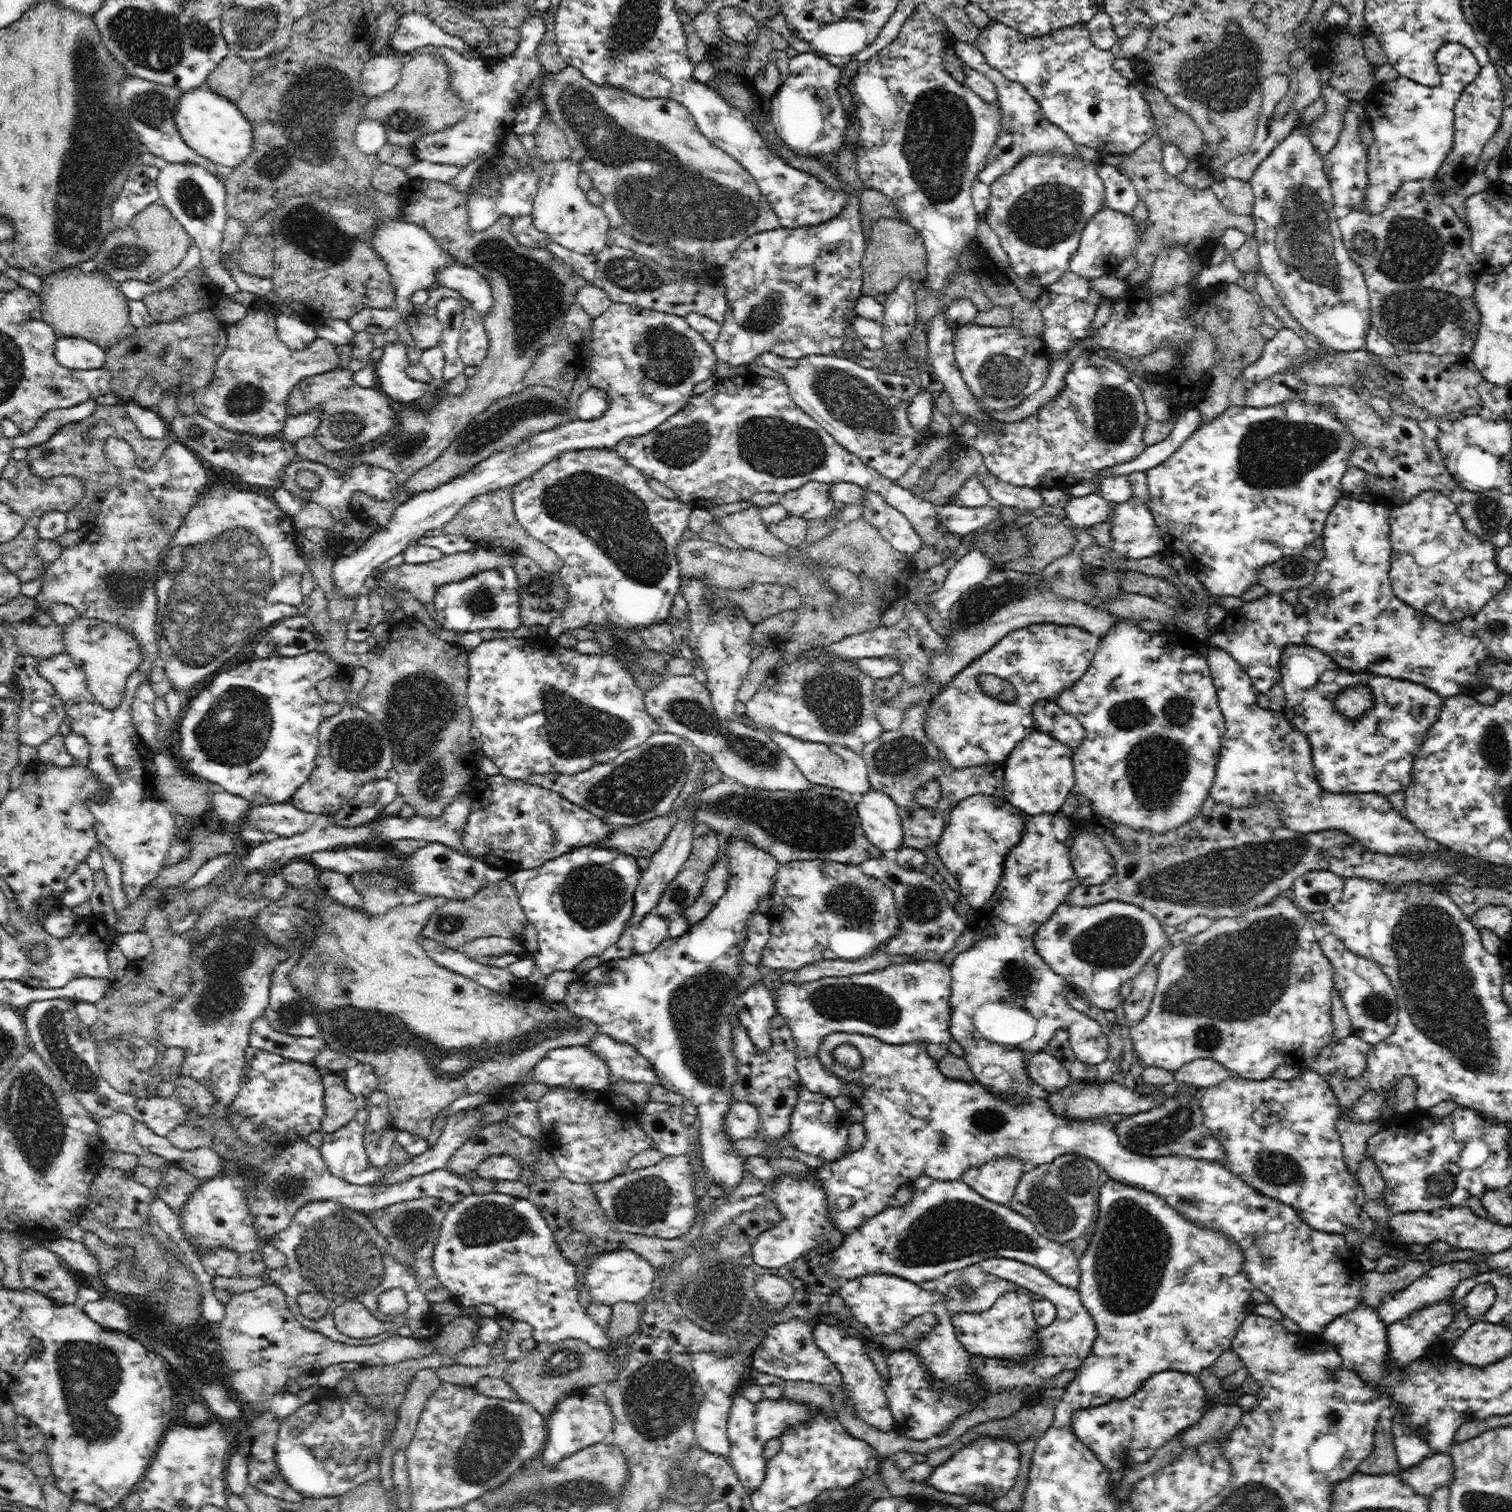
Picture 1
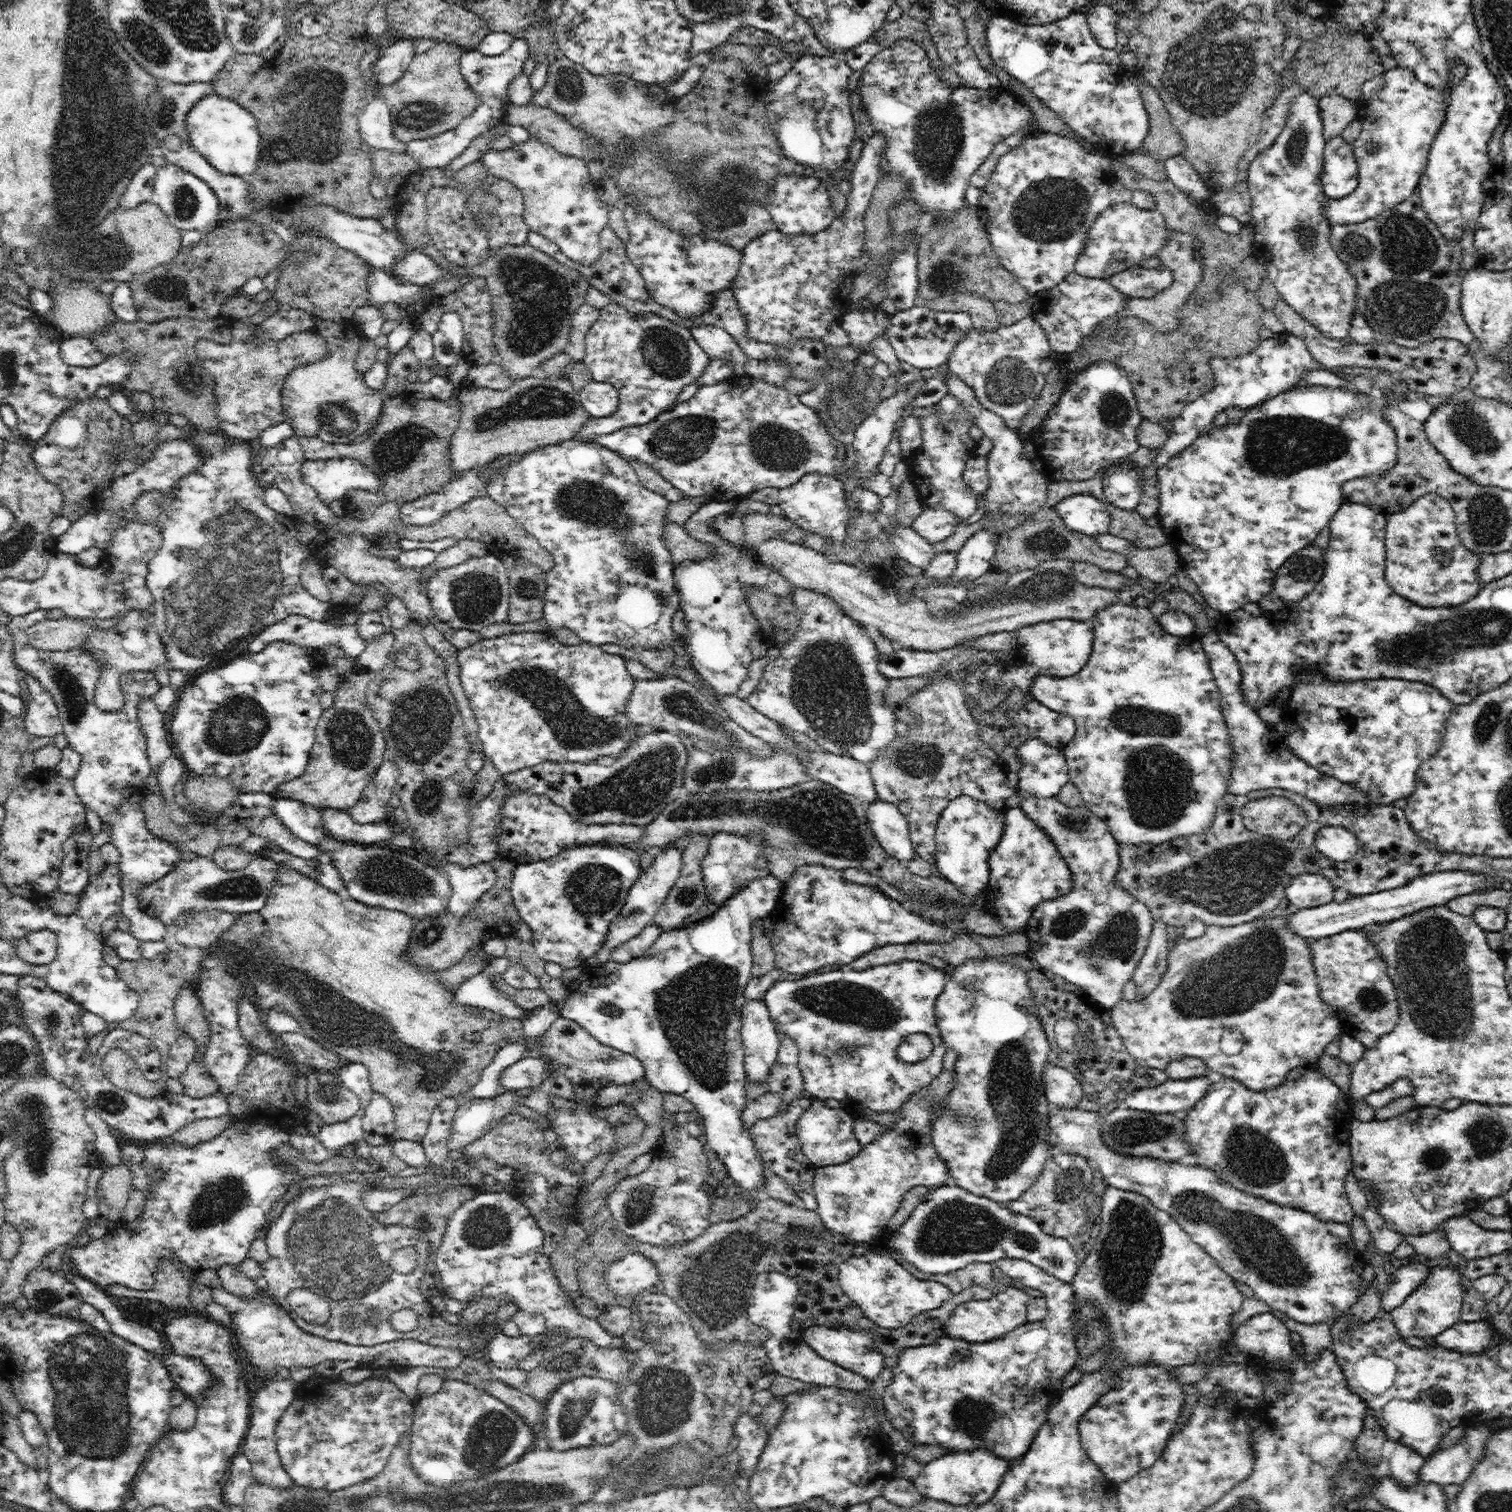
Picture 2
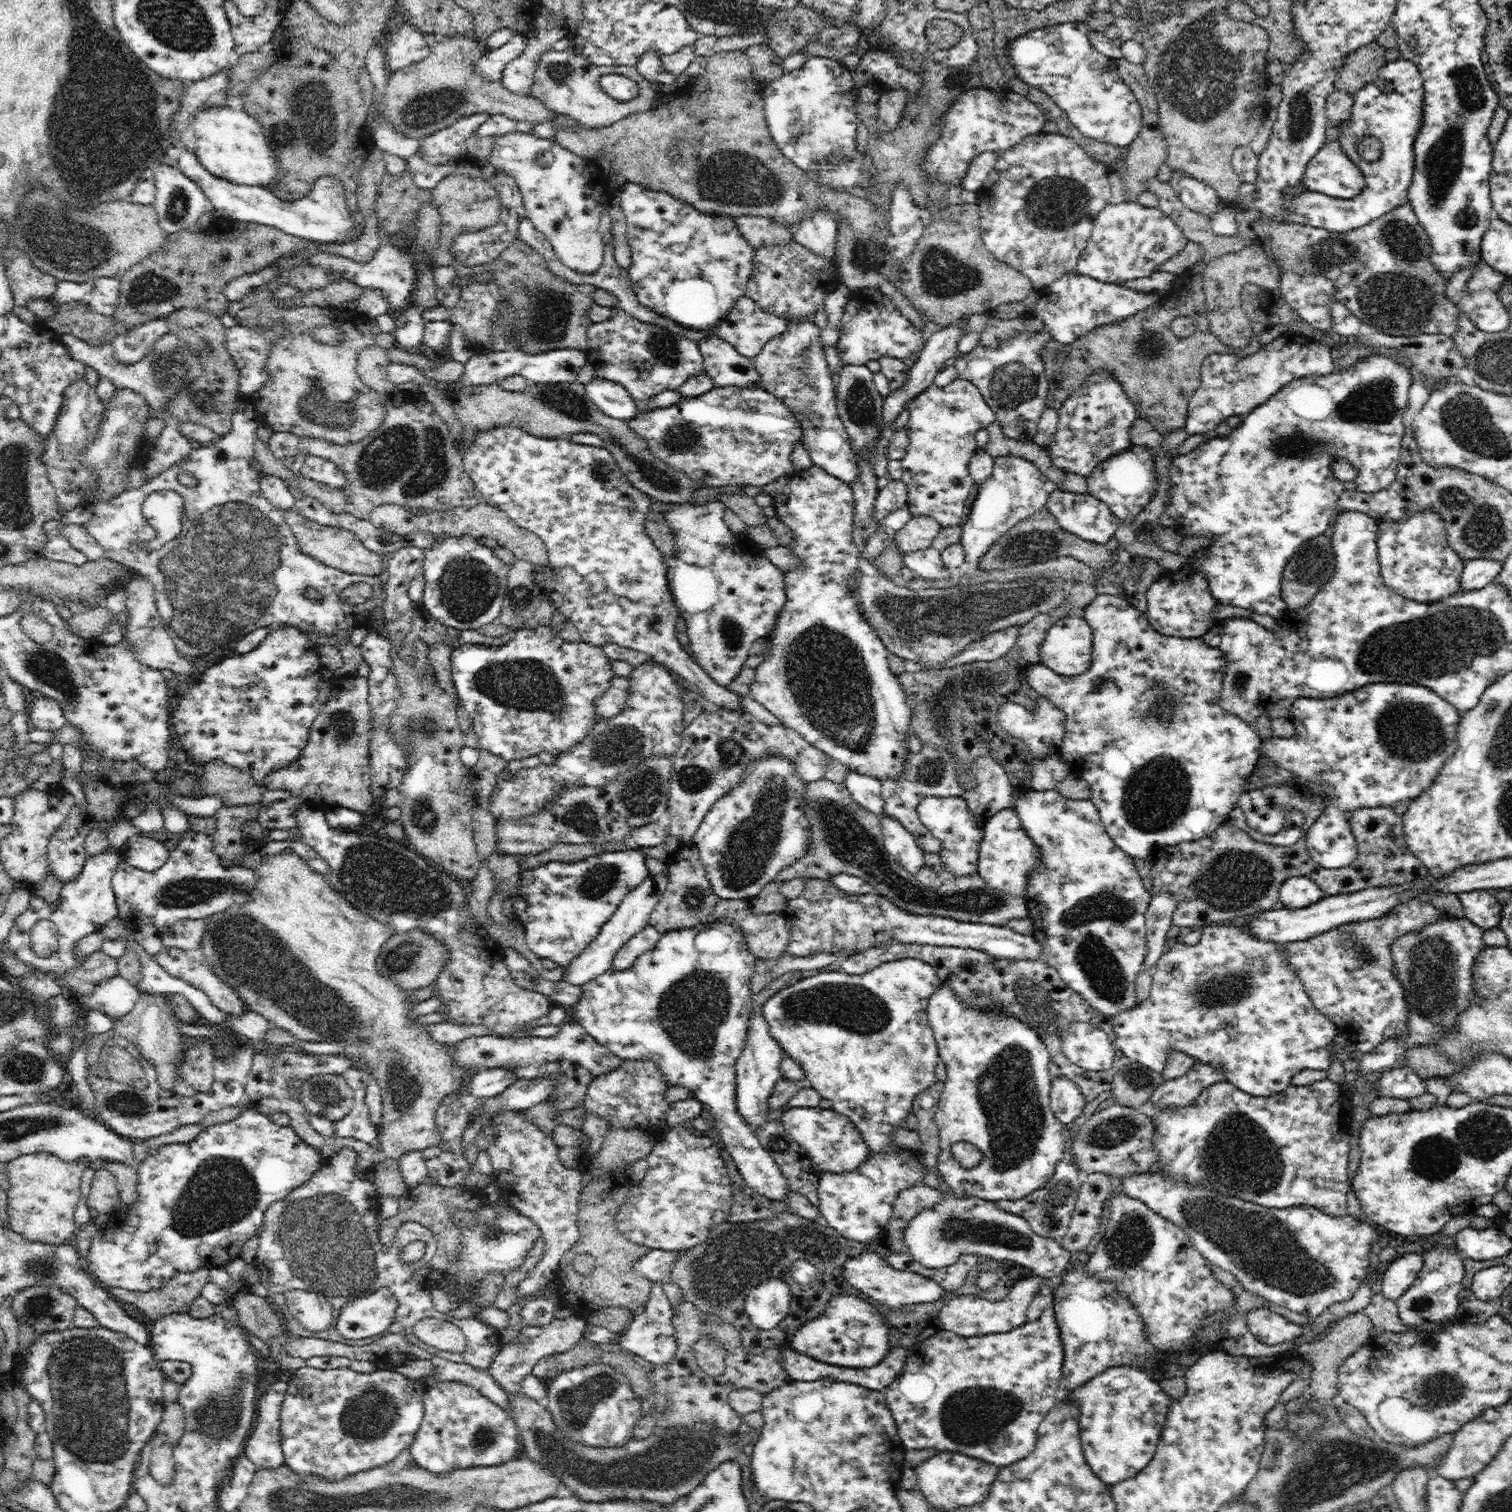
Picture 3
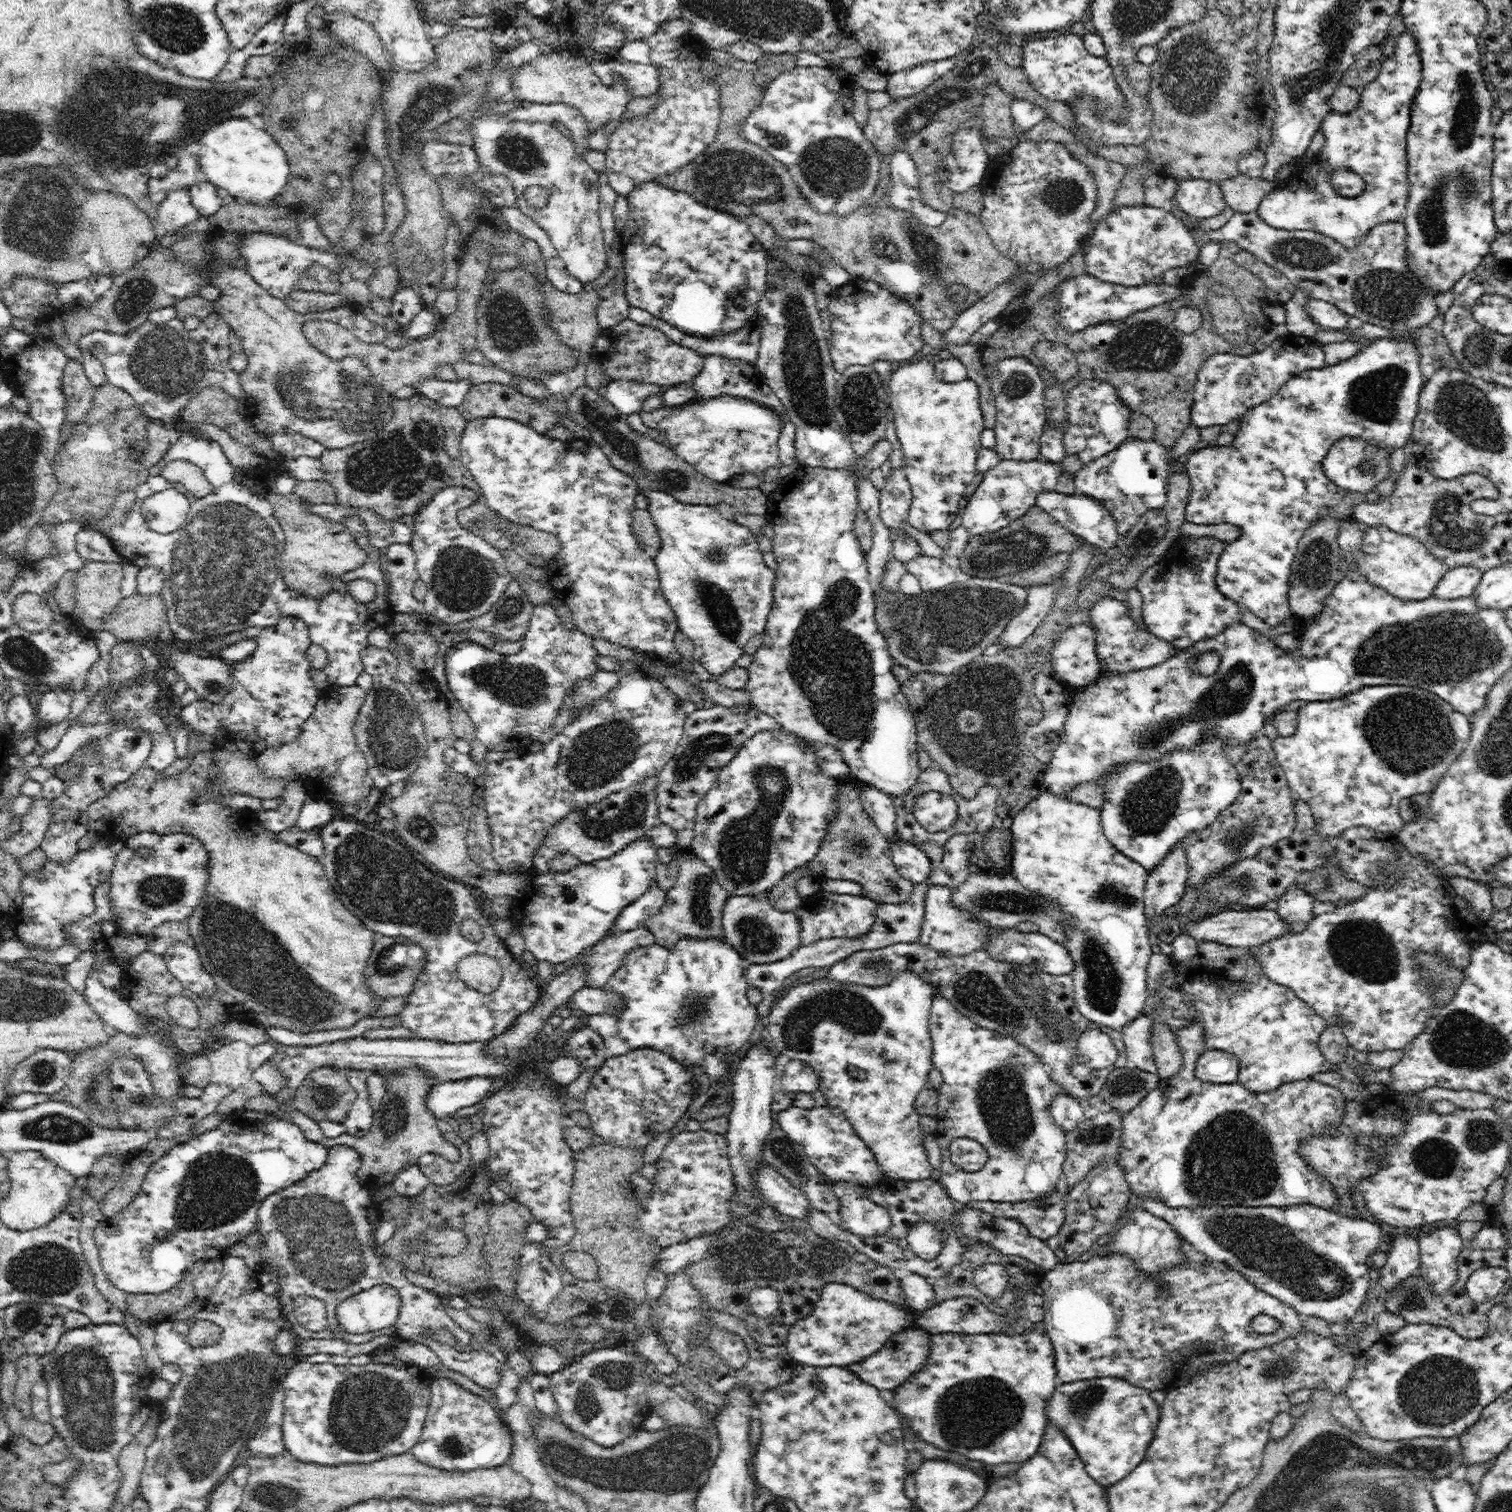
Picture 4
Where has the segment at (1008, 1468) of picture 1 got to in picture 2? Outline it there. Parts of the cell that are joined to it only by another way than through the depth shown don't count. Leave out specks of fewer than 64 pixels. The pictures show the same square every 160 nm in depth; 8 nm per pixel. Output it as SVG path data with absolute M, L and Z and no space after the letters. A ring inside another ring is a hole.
M986 1449L947 1452L940 1458L923 1465L918 1476L912 1481L924 1497L956 1506L972 1507L988 1502L993 1497L1010 1466L1010 1460L998 1457L997 1454Z

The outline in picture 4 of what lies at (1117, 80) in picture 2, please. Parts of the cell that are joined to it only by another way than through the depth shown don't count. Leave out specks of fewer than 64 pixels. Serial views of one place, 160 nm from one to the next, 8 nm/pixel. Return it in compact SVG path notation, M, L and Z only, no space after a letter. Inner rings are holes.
M1059 32L1047 38L1038 38L1023 44L1022 68L1030 79L1031 86L1046 99L1062 101L1072 107L1077 95L1098 99L1104 107L1104 119L1110 123L1120 123L1127 118L1129 110L1125 108L1125 99L1118 89L1116 77L1110 63L1104 57L1092 56L1086 50L1082 35Z

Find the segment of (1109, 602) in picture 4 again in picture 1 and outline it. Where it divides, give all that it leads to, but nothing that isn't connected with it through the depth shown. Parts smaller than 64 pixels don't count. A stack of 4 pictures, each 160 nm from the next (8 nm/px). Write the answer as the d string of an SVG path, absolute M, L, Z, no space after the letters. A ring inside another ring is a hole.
M1118 617L1118 622L1114 624L1106 637L1100 639L1094 658L1082 678L1078 678L1074 682L1074 686L1052 696L1051 699L1055 700L1059 708L1076 717L1086 731L1082 744L1072 750L1072 767L1074 767L1074 779L1076 779L1074 791L1079 796L1088 799L1093 816L1106 817L1109 824L1122 823L1122 825L1128 825L1130 829L1142 829L1142 831L1148 829L1154 835L1163 835L1173 828L1189 823L1200 812L1204 799L1209 796L1210 787L1217 771L1226 724L1217 700L1217 689L1213 685L1213 676L1208 666L1208 648L1205 641L1198 640L1189 631L1177 628L1175 630L1146 632L1137 623Z

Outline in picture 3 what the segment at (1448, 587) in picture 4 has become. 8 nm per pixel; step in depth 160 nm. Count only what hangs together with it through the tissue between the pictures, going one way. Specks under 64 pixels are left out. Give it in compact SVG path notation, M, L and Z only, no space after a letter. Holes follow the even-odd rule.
M1492 559L1463 560L1460 589L1462 591L1480 590L1488 586L1500 575L1503 570L1502 561Z

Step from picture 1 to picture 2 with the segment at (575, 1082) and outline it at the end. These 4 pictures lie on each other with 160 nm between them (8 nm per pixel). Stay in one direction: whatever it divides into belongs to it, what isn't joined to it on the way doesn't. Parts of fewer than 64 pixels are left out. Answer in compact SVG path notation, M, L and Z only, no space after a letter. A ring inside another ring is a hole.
M528 1055L512 1063L501 1075L500 1085L504 1091L517 1091L527 1087L541 1086L549 1076L545 1058Z

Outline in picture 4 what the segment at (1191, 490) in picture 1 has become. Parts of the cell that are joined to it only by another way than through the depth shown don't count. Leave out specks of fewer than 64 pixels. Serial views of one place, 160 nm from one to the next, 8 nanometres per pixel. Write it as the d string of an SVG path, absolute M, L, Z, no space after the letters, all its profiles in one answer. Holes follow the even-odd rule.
M1381 338L1373 343L1364 345L1352 358L1340 362L1340 364L1327 365L1325 368L1320 369L1307 369L1288 379L1277 390L1277 393L1273 394L1266 402L1251 408L1244 416L1241 416L1240 429L1236 432L1234 442L1230 446L1201 445L1191 453L1187 462L1182 466L1182 471L1185 471L1191 482L1190 498L1185 508L1185 520L1196 524L1220 524L1227 522L1241 530L1240 536L1234 542L1226 545L1220 560L1217 562L1216 585L1220 593L1224 594L1226 598L1232 599L1239 606L1243 605L1246 609L1249 609L1252 614L1261 618L1269 627L1276 627L1278 624L1289 624L1291 626L1290 630L1294 630L1301 623L1302 619L1300 617L1292 615L1290 604L1288 603L1291 567L1299 540L1306 532L1306 528L1310 528L1314 522L1324 520L1324 518L1330 516L1332 508L1348 493L1346 489L1340 489L1334 482L1326 478L1321 468L1322 461L1328 454L1330 446L1344 437L1361 438L1361 440L1385 448L1390 453L1398 450L1398 448L1409 446L1413 422L1418 412L1419 396L1424 386L1419 360L1419 352L1412 338Z

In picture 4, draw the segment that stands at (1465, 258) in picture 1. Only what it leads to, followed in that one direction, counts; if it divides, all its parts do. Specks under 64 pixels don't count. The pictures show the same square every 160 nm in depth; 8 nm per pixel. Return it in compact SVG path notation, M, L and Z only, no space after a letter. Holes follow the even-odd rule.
M1256 211L1235 212L1224 227L1207 234L1201 230L1200 220L1186 212L1182 212L1180 217L1184 223L1193 222L1192 233L1204 243L1234 241L1242 250L1280 270L1296 288L1308 293L1310 300L1306 304L1306 313L1310 313L1312 319L1324 328L1346 330L1348 315L1396 332L1435 325L1438 316L1436 296L1419 283L1406 263L1404 213L1398 222L1386 222L1370 230L1351 251L1318 232L1280 230L1268 226Z

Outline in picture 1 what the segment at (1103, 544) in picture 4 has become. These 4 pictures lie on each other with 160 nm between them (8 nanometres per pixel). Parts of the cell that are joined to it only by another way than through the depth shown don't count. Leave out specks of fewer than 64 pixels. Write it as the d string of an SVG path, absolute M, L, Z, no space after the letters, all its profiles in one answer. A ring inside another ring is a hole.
M1098 492L1078 498L1070 497L1063 516L1070 518L1076 526L1081 526L1082 530L1087 530L1108 518L1109 504L1110 502L1104 500Z

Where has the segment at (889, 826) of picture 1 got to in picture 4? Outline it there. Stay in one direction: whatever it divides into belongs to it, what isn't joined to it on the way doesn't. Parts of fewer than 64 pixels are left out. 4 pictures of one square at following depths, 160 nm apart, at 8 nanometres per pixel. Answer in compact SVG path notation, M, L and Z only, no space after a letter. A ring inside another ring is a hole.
M897 836L891 844L892 860L900 874L913 884L924 883L930 876L930 862L927 854L918 846L906 842Z

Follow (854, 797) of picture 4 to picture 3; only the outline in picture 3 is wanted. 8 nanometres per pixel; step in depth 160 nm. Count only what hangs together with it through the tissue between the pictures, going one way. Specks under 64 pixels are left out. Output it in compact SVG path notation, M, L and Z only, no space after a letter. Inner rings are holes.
M826 778L807 783L801 805L809 820L810 846L804 858L778 873L775 878L778 882L800 877L831 879L837 874L846 873L868 881L873 892L890 899L896 906L912 914L990 925L1005 925L1012 918L1029 916L1026 897L994 890L978 872L962 877L948 875L935 889L924 886L917 875L906 871L890 857L884 845L878 815L860 806L844 783Z

